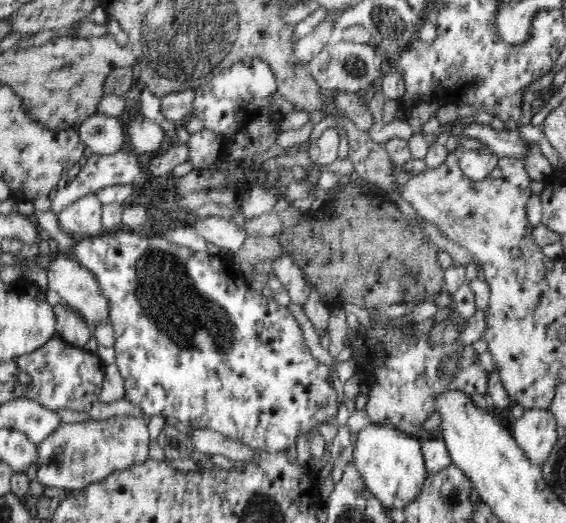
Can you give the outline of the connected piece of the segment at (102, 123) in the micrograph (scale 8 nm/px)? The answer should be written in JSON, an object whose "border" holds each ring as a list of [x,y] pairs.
{"border":[[[96,113],[84,119],[76,129],[81,143],[98,155],[114,155],[129,147],[125,127],[115,117]]]}

